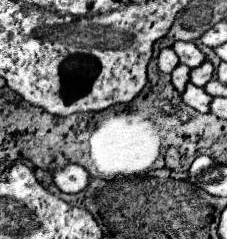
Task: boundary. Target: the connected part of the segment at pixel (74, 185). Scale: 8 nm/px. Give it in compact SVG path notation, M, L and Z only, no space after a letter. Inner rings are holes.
M70 163L64 169L52 171L52 181L64 193L78 193L78 191L82 191L88 185L90 175L86 173L84 167Z

